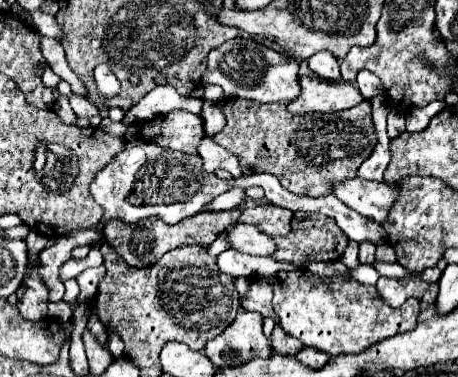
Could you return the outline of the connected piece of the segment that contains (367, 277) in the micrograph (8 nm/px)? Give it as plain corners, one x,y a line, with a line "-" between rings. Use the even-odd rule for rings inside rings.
357,265
357,267
349,269
349,273
351,273
353,279
359,279
365,285
376,285
379,279
379,273
373,267
367,267
367,265

